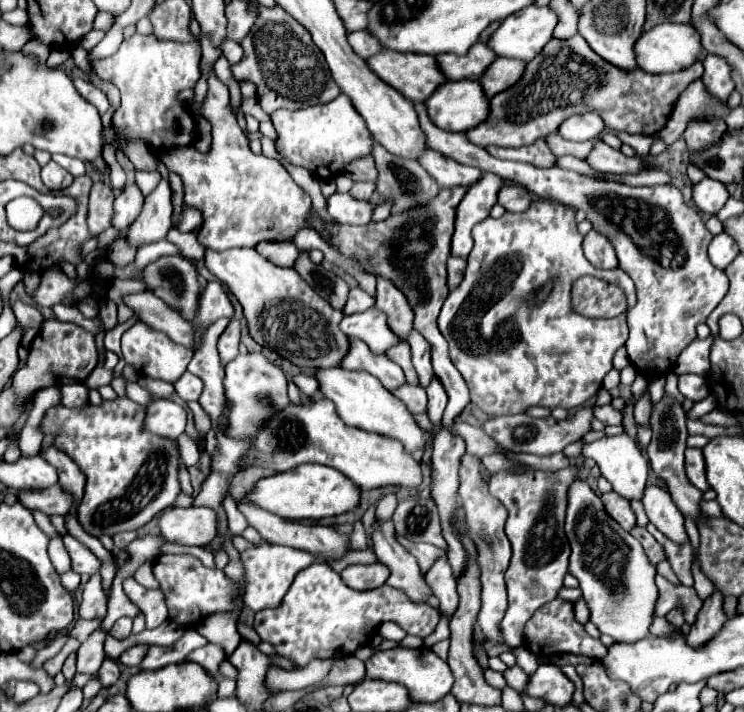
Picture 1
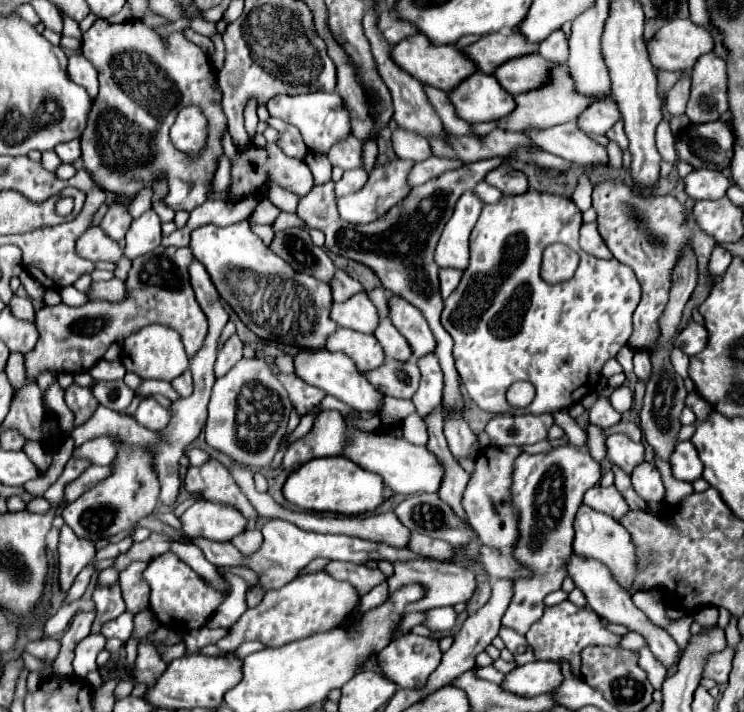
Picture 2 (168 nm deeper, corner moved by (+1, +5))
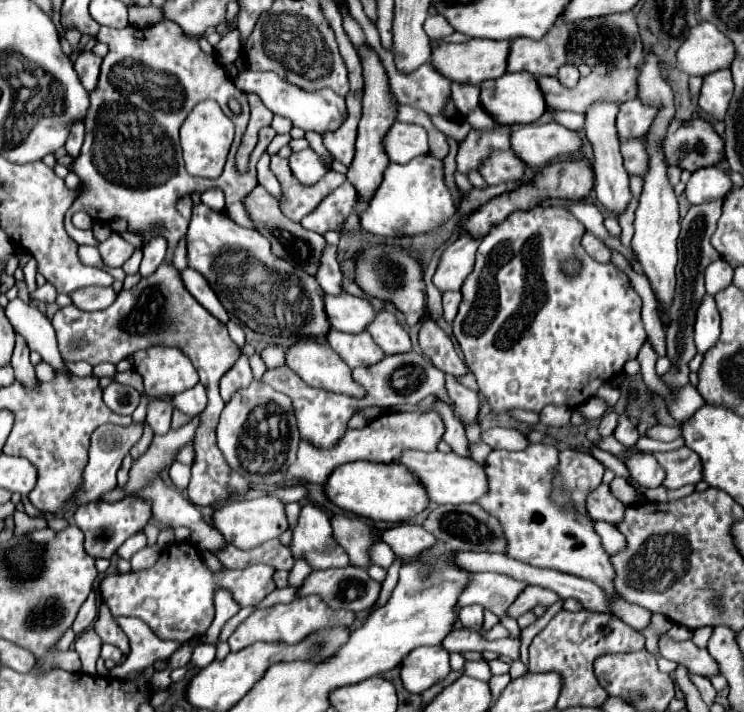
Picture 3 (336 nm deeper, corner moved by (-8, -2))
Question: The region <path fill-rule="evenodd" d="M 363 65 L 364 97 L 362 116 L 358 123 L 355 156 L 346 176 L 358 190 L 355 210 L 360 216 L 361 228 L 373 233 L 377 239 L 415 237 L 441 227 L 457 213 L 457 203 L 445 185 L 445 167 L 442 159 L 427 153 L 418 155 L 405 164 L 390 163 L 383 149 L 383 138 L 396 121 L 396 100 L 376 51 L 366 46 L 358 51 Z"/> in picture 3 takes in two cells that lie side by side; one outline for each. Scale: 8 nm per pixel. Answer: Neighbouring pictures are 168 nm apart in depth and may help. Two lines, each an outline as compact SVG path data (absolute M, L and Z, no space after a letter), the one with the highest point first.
M366 46L358 51L363 65L364 77L364 97L362 100L362 116L358 123L358 134L355 142L355 156L352 159L351 166L348 166L346 176L353 187L358 190L358 202L355 210L357 216L360 216L368 209L368 202L382 183L382 177L385 169L389 165L389 160L385 149L383 149L383 138L387 130L396 121L396 100L389 89L389 82L381 60L376 55L376 51Z
M431 153L418 155L405 164L389 162L382 183L368 202L368 209L360 215L361 228L381 240L423 235L447 223L458 210L449 187L445 185L443 165L442 159L437 159Z

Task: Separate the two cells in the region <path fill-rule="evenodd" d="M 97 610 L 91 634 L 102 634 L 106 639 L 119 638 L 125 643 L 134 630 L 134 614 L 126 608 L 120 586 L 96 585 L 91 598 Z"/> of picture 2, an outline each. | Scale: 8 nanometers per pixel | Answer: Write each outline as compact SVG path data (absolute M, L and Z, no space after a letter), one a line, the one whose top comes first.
M117 583L111 586L96 585L91 600L93 600L95 610L97 610L94 623L91 627L91 634L100 634L102 626L107 621L121 616L127 610L120 586Z
M127 609L121 616L107 621L107 623L102 626L101 634L105 636L106 639L119 638L126 643L132 636L132 630L134 630L134 616L135 615Z

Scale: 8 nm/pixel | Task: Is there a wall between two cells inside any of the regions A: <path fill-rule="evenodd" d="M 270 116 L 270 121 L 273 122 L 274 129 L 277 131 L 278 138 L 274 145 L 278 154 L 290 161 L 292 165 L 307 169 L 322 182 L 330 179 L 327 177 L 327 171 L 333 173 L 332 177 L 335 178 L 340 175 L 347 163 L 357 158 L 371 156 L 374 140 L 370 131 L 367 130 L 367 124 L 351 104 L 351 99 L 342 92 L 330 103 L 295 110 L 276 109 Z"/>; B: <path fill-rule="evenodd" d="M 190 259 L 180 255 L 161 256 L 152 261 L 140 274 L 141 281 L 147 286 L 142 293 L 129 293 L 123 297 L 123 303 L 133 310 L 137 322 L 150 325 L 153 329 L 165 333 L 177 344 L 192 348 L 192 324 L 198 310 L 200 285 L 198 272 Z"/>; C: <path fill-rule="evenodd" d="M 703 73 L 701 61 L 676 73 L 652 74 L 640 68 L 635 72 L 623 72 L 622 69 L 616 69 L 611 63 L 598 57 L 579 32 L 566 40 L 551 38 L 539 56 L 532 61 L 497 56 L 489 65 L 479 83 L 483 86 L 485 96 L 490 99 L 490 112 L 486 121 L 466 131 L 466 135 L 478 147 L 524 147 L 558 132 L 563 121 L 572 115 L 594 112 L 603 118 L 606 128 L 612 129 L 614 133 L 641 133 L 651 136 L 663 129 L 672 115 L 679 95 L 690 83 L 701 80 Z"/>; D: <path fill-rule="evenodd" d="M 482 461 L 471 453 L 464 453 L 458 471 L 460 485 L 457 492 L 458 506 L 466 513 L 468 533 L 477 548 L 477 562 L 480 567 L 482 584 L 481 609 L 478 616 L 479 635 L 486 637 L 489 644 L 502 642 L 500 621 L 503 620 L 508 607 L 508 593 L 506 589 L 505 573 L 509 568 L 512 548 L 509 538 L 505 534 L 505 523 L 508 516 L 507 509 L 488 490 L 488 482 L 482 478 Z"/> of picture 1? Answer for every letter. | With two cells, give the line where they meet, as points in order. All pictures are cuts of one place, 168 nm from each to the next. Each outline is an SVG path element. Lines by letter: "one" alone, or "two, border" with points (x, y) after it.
A: one
B: two, border (147, 291), (161, 298), (191, 324)
C: two, border (527, 62), (520, 77), (509, 88), (498, 92), (490, 99)
D: one

